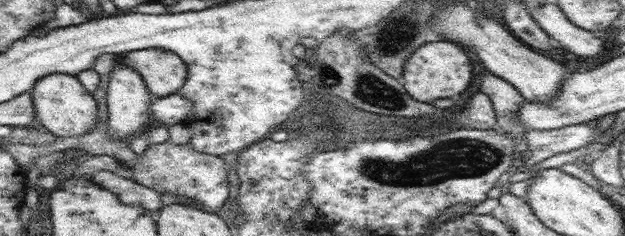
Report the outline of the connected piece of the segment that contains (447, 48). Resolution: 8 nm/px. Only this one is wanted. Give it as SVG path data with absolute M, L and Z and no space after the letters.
M428 42L420 46L404 64L402 82L406 92L418 102L431 103L438 98L458 100L472 82L472 63L463 47L450 42Z

